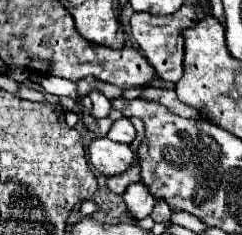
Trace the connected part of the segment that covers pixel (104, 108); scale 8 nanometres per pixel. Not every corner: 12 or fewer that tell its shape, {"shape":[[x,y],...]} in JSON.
{"shape":[[93,90],[93,106],[97,114],[109,114],[109,98]]}

